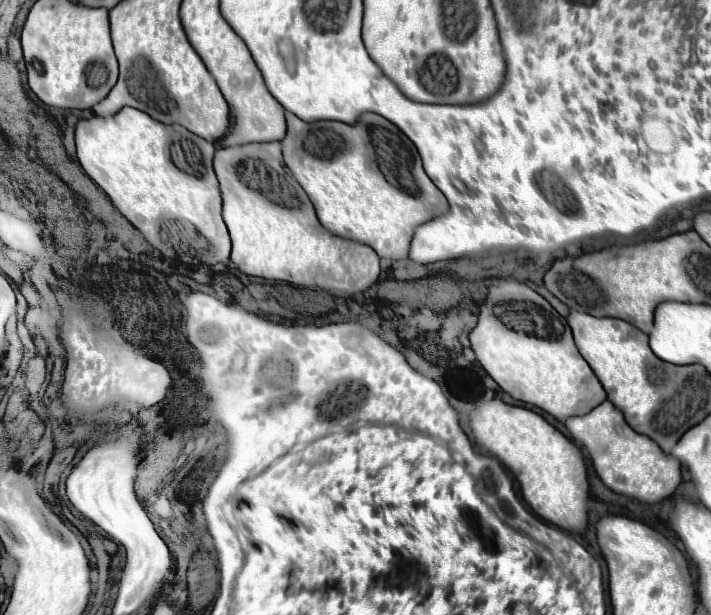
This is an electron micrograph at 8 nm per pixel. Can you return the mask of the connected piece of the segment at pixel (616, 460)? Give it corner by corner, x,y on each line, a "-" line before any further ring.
604,401
588,415
570,417
566,423
572,441
576,445
586,447
598,477
604,481
606,487
620,495
634,497
644,503
658,503
678,489
682,483
682,465
676,457
664,453
658,443
650,437
636,433
624,419
622,411
618,411
610,401

